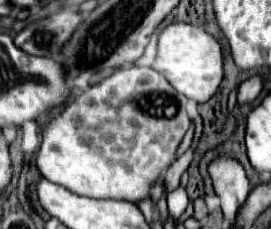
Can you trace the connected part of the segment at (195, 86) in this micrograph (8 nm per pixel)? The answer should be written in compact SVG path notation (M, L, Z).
M172 22L158 34L156 56L150 66L156 72L164 74L164 78L168 78L176 92L196 102L210 100L216 94L224 76L220 44L202 26L192 26L184 22Z

